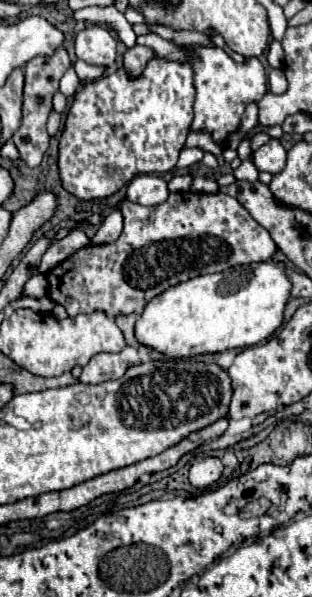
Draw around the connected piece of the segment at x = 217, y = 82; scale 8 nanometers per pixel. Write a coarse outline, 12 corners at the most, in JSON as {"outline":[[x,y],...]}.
{"outline":[[156,34],[138,44],[194,70],[194,132],[218,146],[264,98],[258,58],[222,48],[180,46]]}

